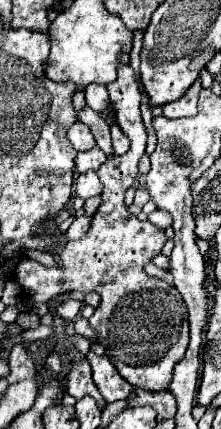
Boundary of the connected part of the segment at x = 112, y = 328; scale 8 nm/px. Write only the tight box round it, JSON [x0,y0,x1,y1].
[17,64,189,392]

